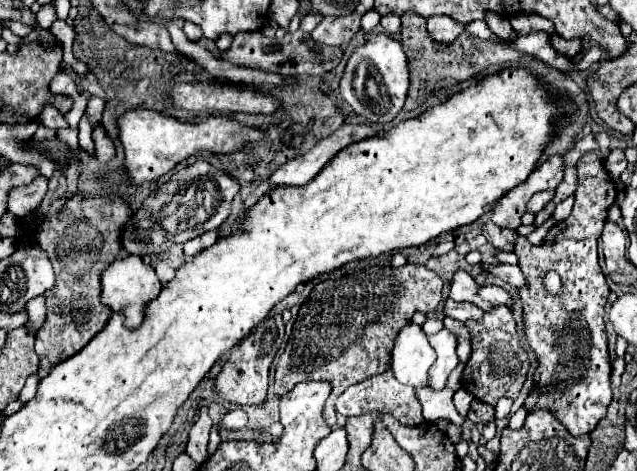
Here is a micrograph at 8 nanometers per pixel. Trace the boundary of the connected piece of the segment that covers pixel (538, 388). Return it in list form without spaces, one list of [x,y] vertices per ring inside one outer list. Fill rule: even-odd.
[[[587,152],[577,162],[577,190],[575,190],[575,206],[567,220],[555,224],[549,232],[543,244],[535,246],[525,236],[519,236],[515,242],[513,252],[519,256],[519,268],[525,276],[525,286],[519,288],[519,298],[523,302],[523,320],[525,320],[525,340],[531,348],[531,352],[537,358],[537,370],[533,374],[533,388],[529,396],[525,398],[523,408],[527,412],[533,412],[537,408],[547,408],[567,430],[571,436],[589,434],[589,430],[595,428],[595,424],[605,416],[607,406],[611,402],[611,366],[609,366],[609,352],[607,352],[607,336],[605,336],[605,304],[609,296],[607,280],[601,272],[601,266],[597,262],[597,240],[601,236],[601,228],[607,220],[607,210],[615,202],[617,186],[603,168],[603,162],[597,154]],[[545,270],[555,270],[561,276],[561,292],[557,296],[545,294],[541,286],[541,274]],[[569,372],[583,372],[569,388]]]

